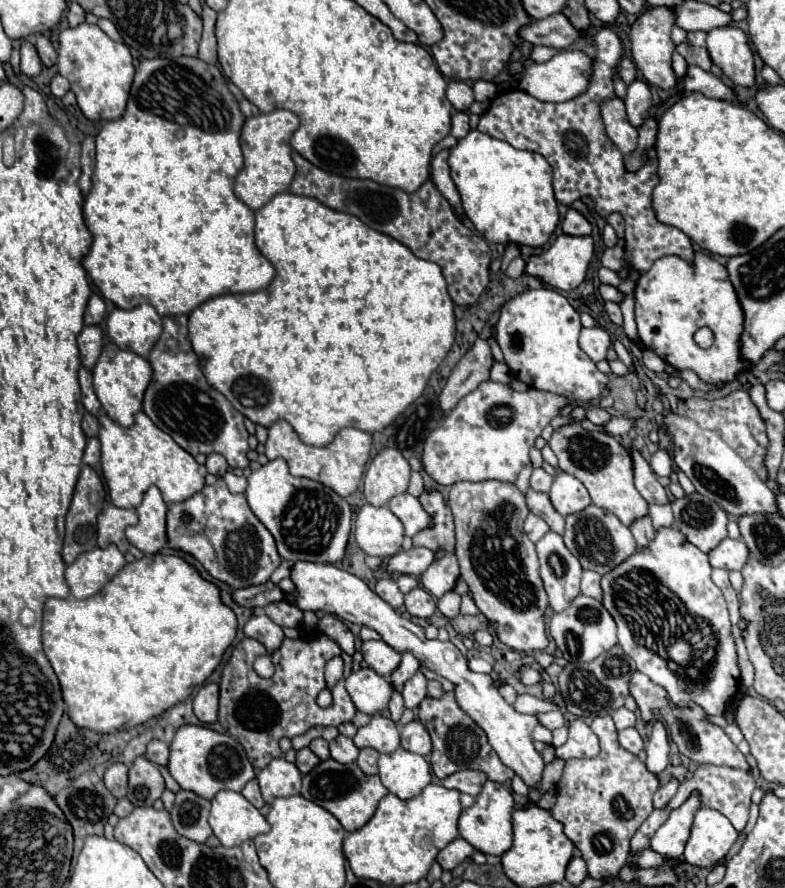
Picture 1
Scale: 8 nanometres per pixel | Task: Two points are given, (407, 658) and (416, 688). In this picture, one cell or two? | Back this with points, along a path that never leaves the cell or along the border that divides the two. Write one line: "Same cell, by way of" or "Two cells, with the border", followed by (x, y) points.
Two cells, with the border (401, 692), (404, 683), (408, 682), (408, 679), (411, 679), (412, 675), (414, 675), (414, 673), (416, 673), (416, 671), (419, 670)

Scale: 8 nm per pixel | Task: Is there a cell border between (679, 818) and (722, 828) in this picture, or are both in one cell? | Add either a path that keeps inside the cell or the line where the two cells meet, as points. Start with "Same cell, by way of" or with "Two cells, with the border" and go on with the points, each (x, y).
Two cells, with the border (683, 862), (685, 846), (688, 842), (688, 839), (690, 838), (690, 829), (692, 828), (693, 818), (696, 814), (696, 811), (699, 810), (701, 806)

